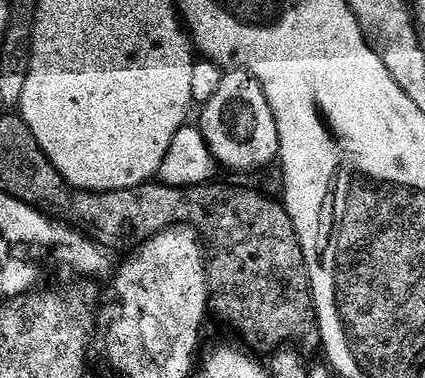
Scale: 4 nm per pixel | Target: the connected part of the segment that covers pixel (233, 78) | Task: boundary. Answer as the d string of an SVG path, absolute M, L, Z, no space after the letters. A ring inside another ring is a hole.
M231 70L226 73L217 94L202 105L197 127L203 133L216 165L232 168L235 172L255 172L266 164L275 164L279 154L279 131L273 110L265 98L265 90L248 72Z

